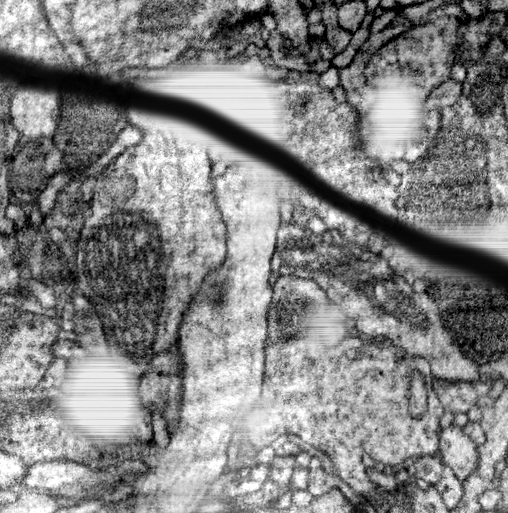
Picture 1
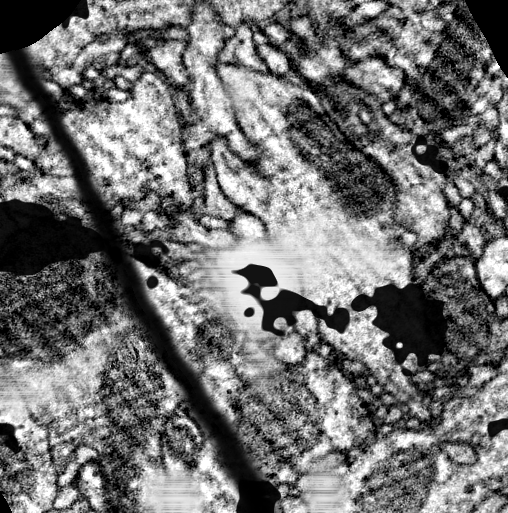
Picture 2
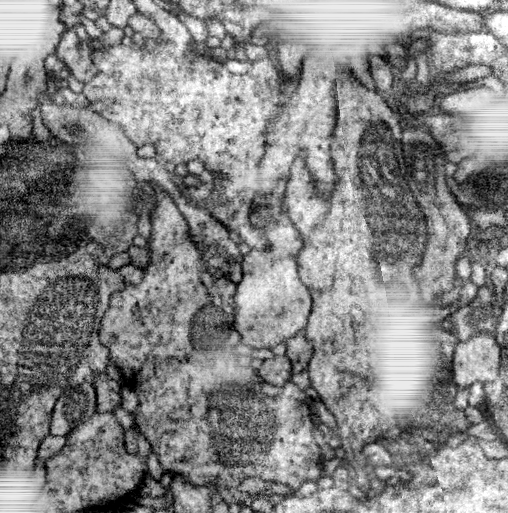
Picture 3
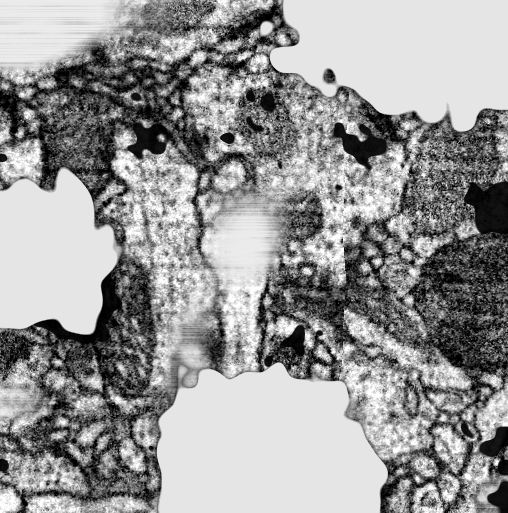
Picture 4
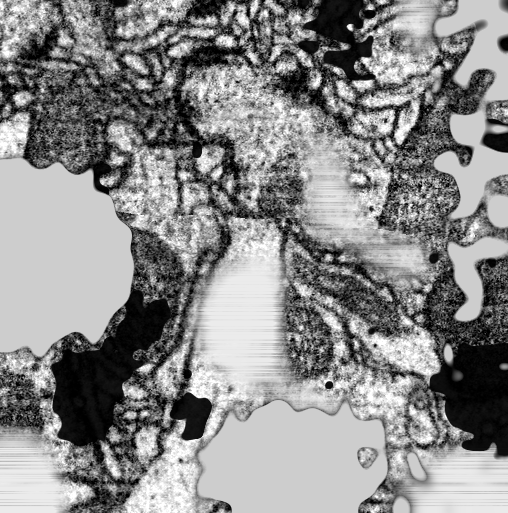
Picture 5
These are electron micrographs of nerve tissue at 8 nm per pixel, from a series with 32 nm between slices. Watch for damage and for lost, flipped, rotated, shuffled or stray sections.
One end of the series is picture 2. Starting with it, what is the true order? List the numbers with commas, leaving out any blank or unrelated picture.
2, 3, 4, 1, 5

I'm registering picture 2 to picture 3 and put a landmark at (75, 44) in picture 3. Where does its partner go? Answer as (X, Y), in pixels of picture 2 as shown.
(9, 125)

